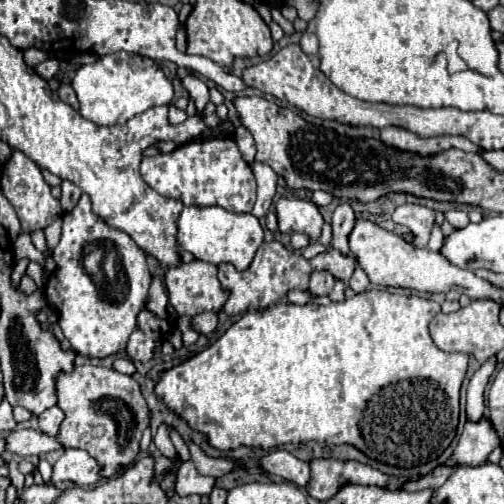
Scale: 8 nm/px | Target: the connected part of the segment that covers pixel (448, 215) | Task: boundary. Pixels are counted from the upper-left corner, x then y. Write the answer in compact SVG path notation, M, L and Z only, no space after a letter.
M451 210L451 212L445 212L445 220L455 228L465 228L469 224L469 216L467 212L461 212L461 210Z

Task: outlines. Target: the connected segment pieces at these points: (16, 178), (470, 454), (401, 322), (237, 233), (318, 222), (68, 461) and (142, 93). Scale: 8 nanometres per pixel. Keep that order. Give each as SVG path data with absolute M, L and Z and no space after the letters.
M13 150L11 158L3 164L1 190L3 190L5 198L13 204L13 208L15 208L19 220L21 220L21 230L27 232L27 234L33 232L33 230L47 228L53 220L57 220L63 214L59 200L55 200L51 196L51 186L43 180L41 168L19 150Z
M481 420L477 424L467 422L457 448L447 458L445 464L447 466L481 466L483 462L487 462L487 456L499 446L501 446L499 436L487 420Z
M365 290L343 302L331 302L329 306L317 306L317 304L297 306L289 302L285 304L279 302L265 310L245 312L213 346L193 356L191 360L183 362L181 366L161 372L161 378L155 386L155 394L175 414L187 418L191 426L207 432L209 442L219 450L233 450L237 446L259 446L263 450L271 450L271 448L277 448L279 444L299 444L307 440L317 440L325 444L351 444L361 452L365 452L369 458L375 458L391 466L399 466L399 468L421 466L429 460L439 458L455 438L457 418L459 418L459 388L463 384L463 378L467 372L467 360L469 360L469 356L463 352L439 350L431 340L427 326L439 312L441 312L441 304L437 304L435 300L421 298L421 296L399 296L387 290Z
M185 206L179 216L179 246L197 260L211 264L233 264L239 272L247 270L263 242L263 228L253 214L227 212L221 206Z
M281 198L277 202L277 218L279 230L293 234L301 232L315 242L321 236L323 216L319 208L309 200L295 200L295 198Z
M67 448L65 454L61 454L61 458L55 462L49 484L73 482L79 486L91 486L103 480L99 472L101 466L93 456L89 456L85 450L79 448Z
M113 52L81 66L71 86L79 98L79 114L97 126L123 124L149 108L171 104L173 100L173 84L161 68L153 60L129 52Z

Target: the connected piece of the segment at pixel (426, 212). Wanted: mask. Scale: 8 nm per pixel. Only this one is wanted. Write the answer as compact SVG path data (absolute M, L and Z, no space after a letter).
M405 204L393 212L393 222L407 226L409 232L413 234L413 244L419 248L425 248L435 224L435 212L425 206Z

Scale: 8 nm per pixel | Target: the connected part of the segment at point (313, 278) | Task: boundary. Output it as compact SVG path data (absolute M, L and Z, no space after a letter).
M327 270L311 272L311 276L309 276L309 290L315 296L327 296L331 292L333 284L335 284L335 278Z

